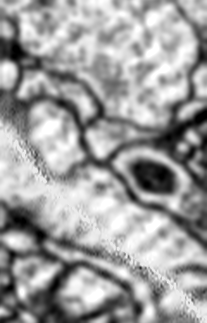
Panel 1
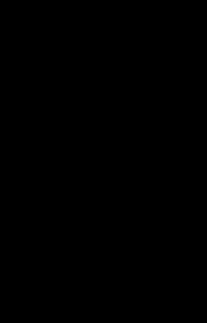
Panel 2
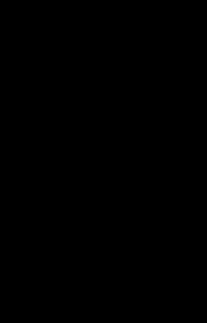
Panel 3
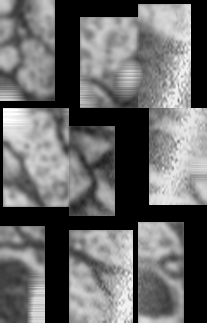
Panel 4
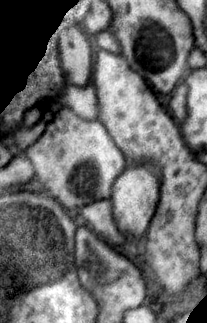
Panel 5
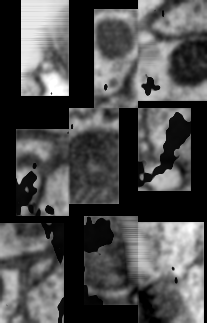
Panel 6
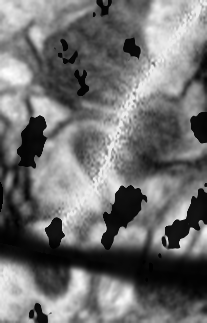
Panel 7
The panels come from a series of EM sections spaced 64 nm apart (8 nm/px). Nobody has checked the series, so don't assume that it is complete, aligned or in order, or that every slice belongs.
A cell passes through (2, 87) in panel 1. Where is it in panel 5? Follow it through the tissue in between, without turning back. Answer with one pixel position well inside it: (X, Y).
(142, 318)

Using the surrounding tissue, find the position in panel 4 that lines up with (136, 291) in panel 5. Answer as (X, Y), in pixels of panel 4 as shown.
(19, 84)

